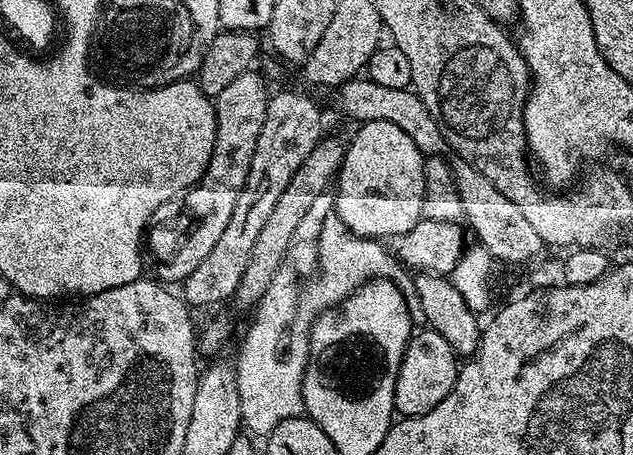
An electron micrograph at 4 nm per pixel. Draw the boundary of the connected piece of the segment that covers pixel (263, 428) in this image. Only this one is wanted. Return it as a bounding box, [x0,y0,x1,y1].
[234,191,414,437]

